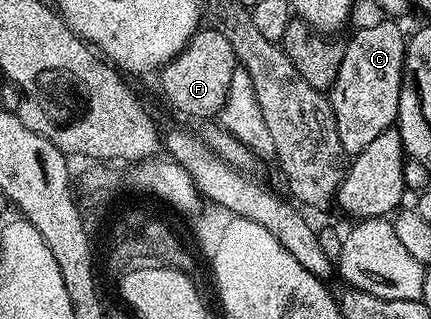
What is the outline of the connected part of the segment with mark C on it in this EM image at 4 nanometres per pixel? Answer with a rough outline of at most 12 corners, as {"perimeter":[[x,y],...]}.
{"perimeter":[[406,32],[345,43],[330,89],[338,138],[366,150],[400,115]]}

